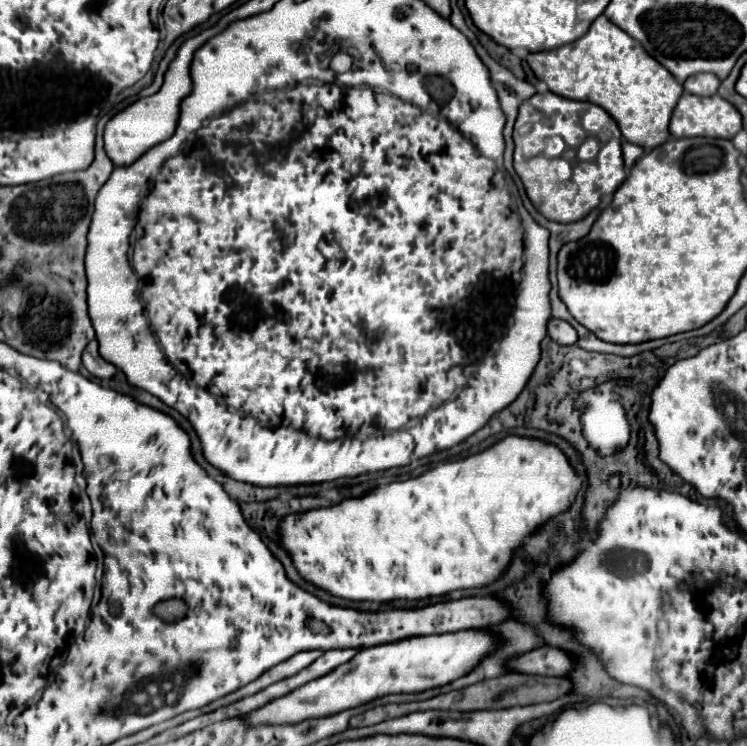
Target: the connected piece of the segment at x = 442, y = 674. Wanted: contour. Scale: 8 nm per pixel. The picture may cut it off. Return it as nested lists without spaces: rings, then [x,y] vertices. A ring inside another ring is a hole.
[[[466,629],[458,633],[444,635],[428,635],[428,637],[410,637],[396,643],[376,645],[368,649],[360,649],[360,653],[348,663],[336,667],[328,675],[314,679],[296,691],[270,701],[268,705],[246,715],[254,725],[270,723],[300,723],[312,717],[328,717],[332,713],[340,713],[344,709],[352,709],[364,703],[370,703],[376,697],[390,693],[418,693],[432,687],[442,687],[468,671],[472,671],[480,657],[488,651],[494,651],[498,645],[496,637],[486,629]]]

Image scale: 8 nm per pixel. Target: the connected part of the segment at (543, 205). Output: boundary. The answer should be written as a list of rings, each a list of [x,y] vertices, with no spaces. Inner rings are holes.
[[[550,91],[536,93],[520,105],[520,115],[514,125],[514,143],[514,169],[520,175],[530,201],[546,219],[558,223],[574,223],[584,219],[592,209],[598,207],[602,195],[614,193],[626,177],[616,121],[594,103],[564,99]],[[538,155],[544,155],[540,157],[540,163],[534,161],[538,159]]]

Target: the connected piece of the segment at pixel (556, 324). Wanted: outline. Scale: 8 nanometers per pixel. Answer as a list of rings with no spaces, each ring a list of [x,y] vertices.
[[[550,319],[548,335],[560,345],[574,345],[578,337],[576,329],[568,321],[562,321],[562,319]]]

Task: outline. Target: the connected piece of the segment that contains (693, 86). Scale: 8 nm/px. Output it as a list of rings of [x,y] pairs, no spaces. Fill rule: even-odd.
[[[698,73],[698,75],[692,75],[686,79],[684,83],[684,89],[688,93],[694,93],[694,95],[700,95],[700,97],[710,97],[718,91],[720,87],[720,79],[712,73]]]

